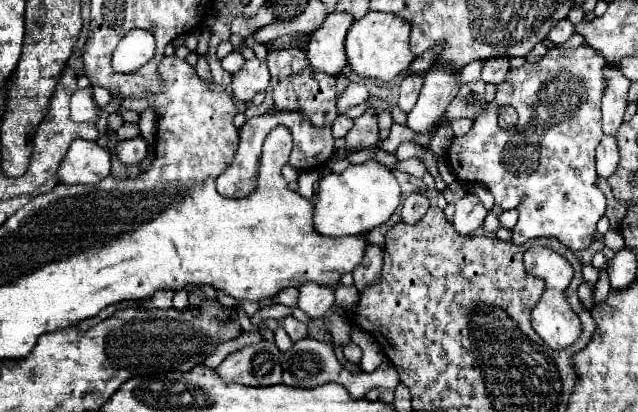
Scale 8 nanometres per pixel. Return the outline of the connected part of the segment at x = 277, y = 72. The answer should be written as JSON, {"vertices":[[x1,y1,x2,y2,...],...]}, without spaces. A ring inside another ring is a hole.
{"vertices":[[282,49,270,51,266,55,266,63,270,69,270,83,274,93,274,107,278,111,302,111,316,127,332,125,338,117,336,113,336,77,312,71,308,57,300,49]]}

